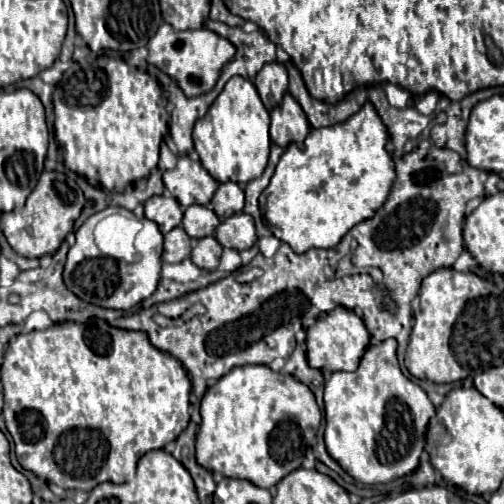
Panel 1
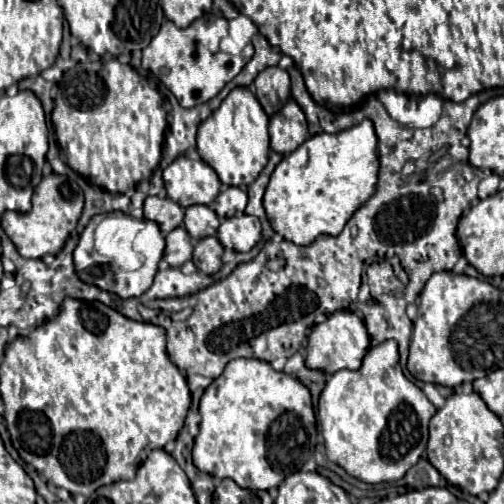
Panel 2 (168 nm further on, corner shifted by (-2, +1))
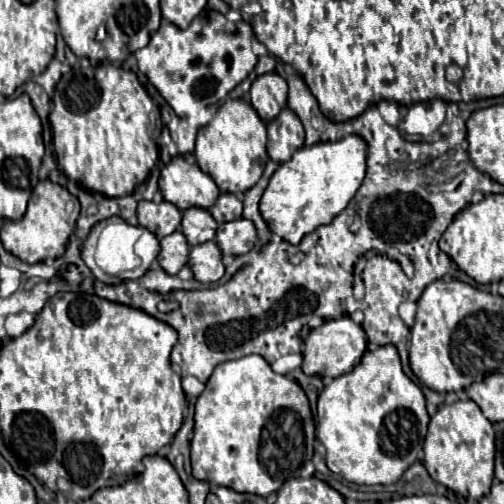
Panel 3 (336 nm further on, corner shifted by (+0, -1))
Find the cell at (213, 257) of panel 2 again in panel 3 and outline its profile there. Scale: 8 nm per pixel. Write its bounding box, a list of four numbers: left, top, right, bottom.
[190,242,224,284]

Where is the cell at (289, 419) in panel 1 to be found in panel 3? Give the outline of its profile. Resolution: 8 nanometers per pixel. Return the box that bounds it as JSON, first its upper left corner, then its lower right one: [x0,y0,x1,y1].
[190,356,314,496]

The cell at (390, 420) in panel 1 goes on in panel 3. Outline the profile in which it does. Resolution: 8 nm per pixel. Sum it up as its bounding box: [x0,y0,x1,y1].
[316,344,430,484]

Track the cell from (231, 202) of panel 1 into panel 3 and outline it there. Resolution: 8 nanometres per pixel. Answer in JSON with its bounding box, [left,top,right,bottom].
[208,194,242,224]

